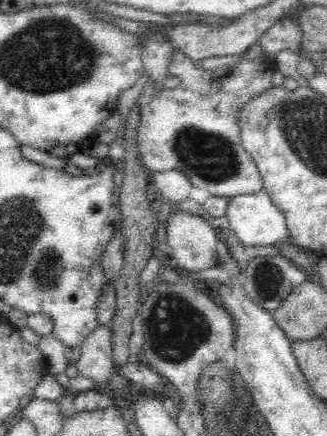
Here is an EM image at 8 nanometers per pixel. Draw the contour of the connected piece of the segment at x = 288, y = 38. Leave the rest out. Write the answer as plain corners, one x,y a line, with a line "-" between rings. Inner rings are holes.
293,17
278,20
259,38
259,45
264,46
266,55
275,55
282,50
298,52
301,48
302,30

